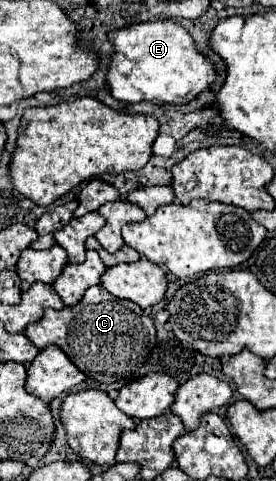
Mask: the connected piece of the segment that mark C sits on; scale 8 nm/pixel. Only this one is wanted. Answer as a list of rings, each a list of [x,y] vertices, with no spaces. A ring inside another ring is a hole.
[[[101,284],[91,286],[81,302],[65,306],[63,310],[47,308],[41,320],[25,328],[25,336],[37,346],[59,346],[71,362],[87,376],[89,388],[113,392],[135,380],[137,370],[145,364],[155,348],[155,324],[151,316],[143,314],[143,308],[131,300],[121,300],[109,294]]]

